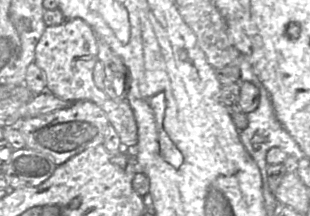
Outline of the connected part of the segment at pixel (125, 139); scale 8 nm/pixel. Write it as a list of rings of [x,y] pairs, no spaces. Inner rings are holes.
[[[70,19],[57,26],[46,27],[35,47],[34,63],[46,75],[46,91],[71,103],[91,101],[105,113],[111,126],[117,131],[122,147],[134,149],[138,142],[137,124],[129,103],[116,102],[97,88],[93,70],[98,61],[98,39],[92,28],[81,19]]]

